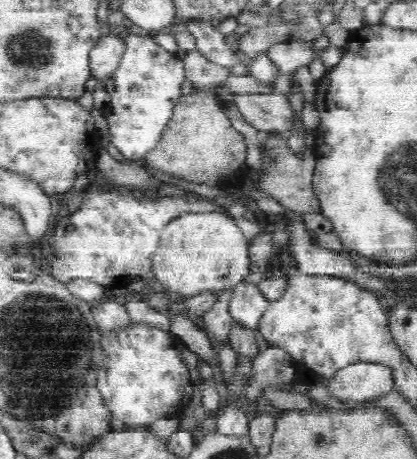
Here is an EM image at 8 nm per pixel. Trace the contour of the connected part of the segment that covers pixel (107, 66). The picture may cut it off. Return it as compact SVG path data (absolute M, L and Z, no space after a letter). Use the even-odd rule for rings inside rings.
M110 34L99 39L90 55L92 76L101 81L108 81L113 72L119 68L125 50L125 39L119 35Z

